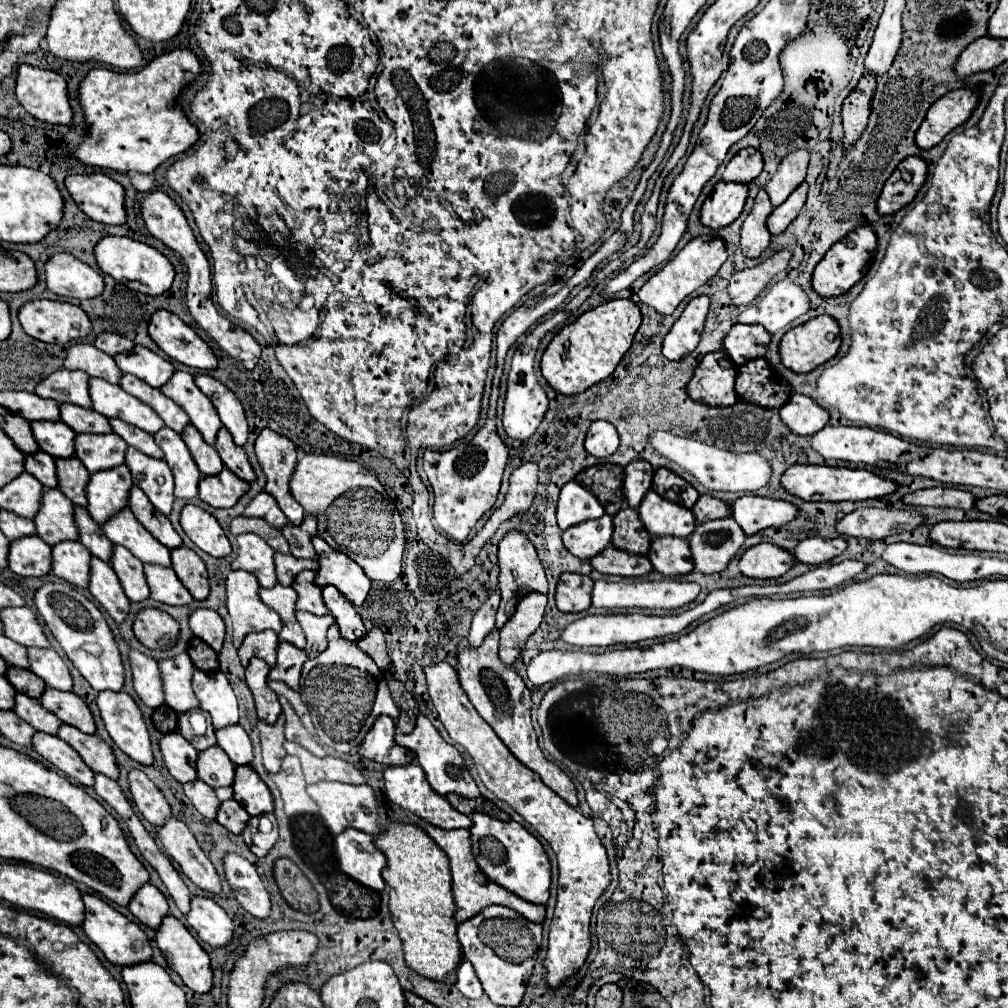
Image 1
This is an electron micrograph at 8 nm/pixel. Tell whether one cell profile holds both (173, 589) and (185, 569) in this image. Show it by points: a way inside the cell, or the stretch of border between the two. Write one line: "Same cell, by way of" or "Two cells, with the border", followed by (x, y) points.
Two cells, with the border (172, 567), (179, 580), (183, 583), (183, 586), (191, 593), (194, 601)

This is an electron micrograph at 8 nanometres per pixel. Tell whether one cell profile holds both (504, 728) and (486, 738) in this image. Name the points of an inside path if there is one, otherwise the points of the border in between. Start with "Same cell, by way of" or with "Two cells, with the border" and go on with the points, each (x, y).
Two cells, with the border (463, 689), (475, 710), (491, 726), (495, 734), (501, 739), (501, 742), (507, 746), (509, 752), (521, 764), (535, 772), (535, 774)

